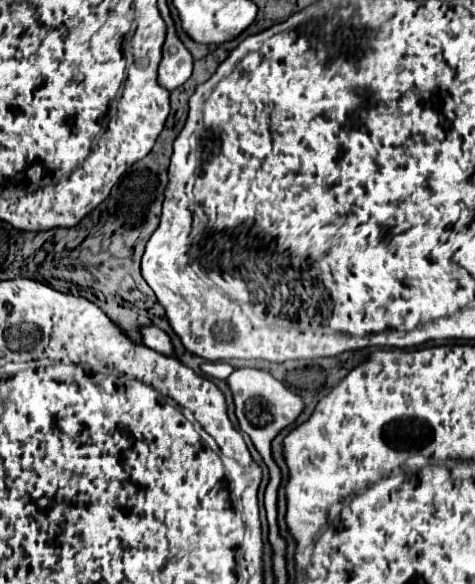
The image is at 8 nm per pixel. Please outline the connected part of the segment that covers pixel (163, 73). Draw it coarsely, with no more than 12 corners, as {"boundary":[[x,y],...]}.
{"boundary":[[168,26],[160,86],[168,90],[190,78],[194,58]]}

